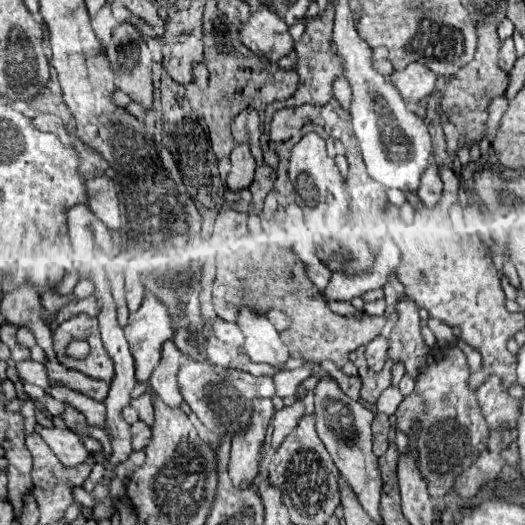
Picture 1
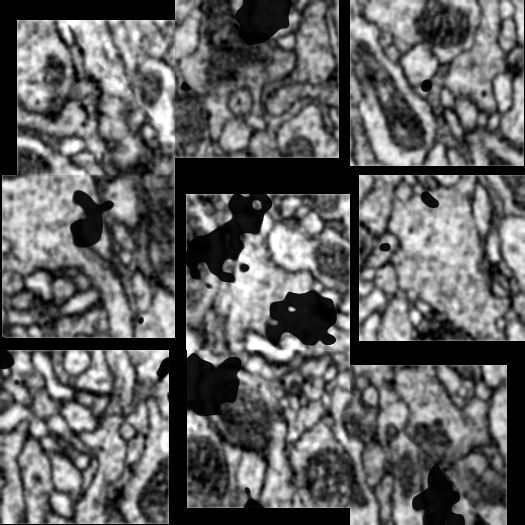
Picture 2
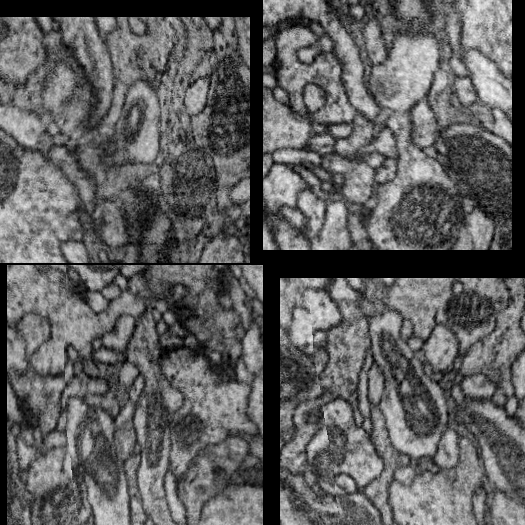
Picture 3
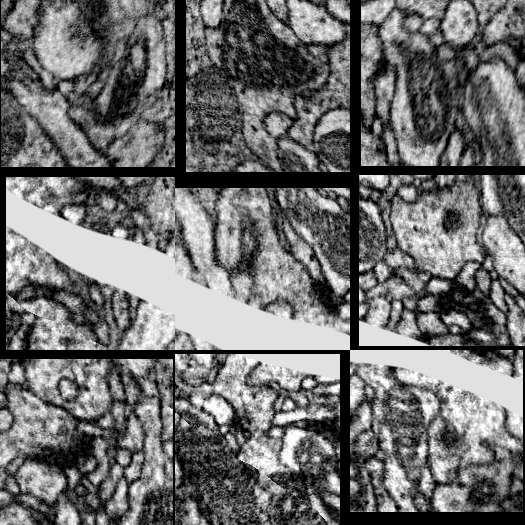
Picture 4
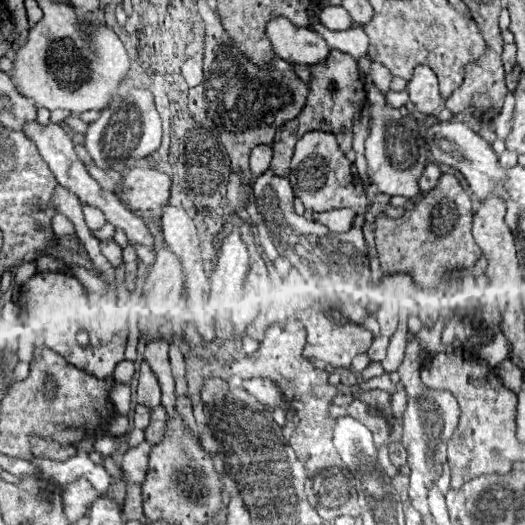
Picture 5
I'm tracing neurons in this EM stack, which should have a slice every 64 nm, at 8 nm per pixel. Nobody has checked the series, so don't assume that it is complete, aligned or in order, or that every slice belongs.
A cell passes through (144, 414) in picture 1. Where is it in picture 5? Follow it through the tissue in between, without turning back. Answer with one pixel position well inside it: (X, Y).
(149, 392)

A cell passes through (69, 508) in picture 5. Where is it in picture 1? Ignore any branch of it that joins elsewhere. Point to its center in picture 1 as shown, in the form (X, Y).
(68, 446)

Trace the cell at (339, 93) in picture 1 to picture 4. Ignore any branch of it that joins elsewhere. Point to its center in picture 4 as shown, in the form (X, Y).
(385, 81)

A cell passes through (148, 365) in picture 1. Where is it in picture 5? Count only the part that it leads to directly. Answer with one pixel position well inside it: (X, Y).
(164, 284)

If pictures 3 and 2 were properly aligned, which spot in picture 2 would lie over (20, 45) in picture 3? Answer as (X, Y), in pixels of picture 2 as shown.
(41, 59)

